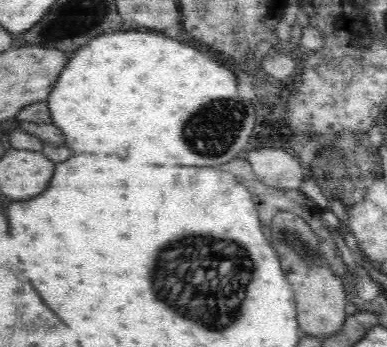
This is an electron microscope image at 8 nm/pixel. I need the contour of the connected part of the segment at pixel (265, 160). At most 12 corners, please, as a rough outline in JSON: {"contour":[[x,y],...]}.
{"contour":[[256,148],[242,157],[269,186],[297,190],[307,176],[283,148]]}

